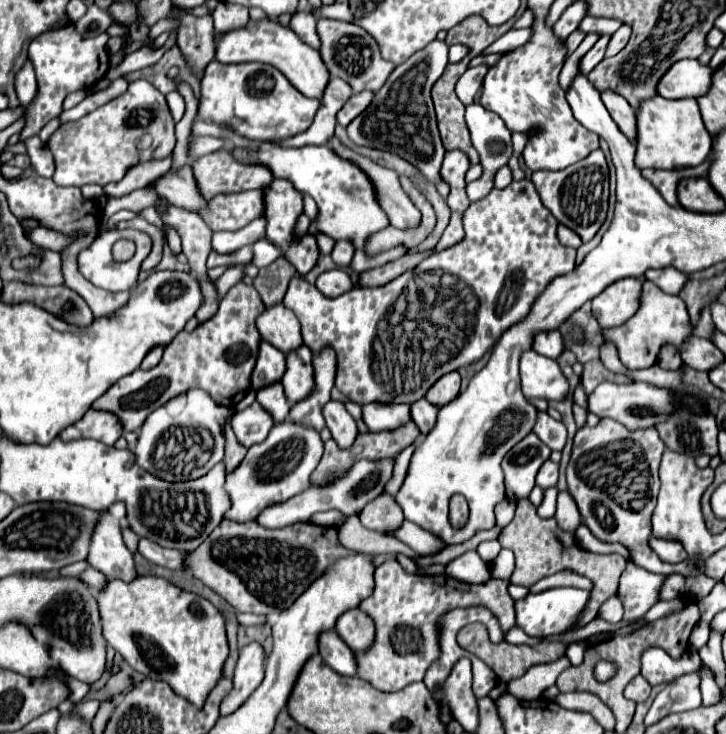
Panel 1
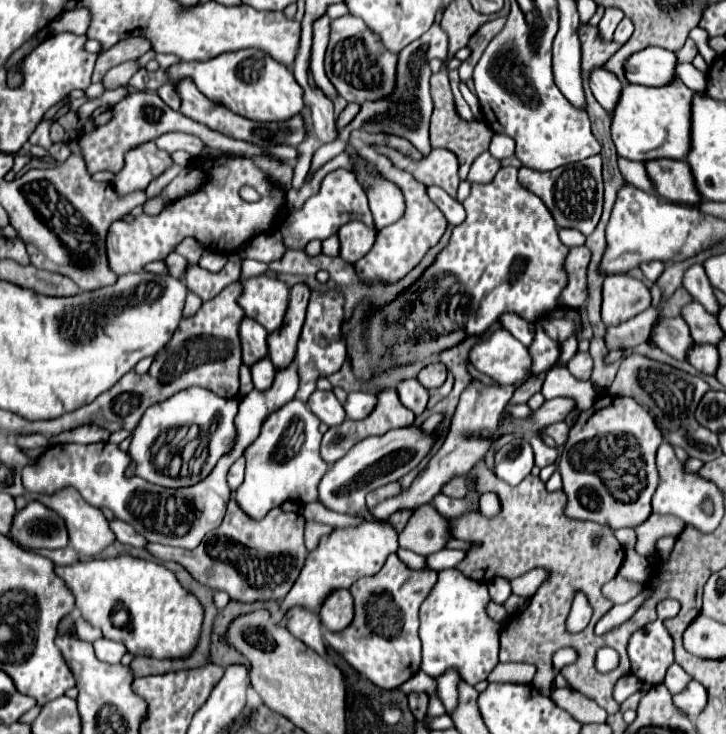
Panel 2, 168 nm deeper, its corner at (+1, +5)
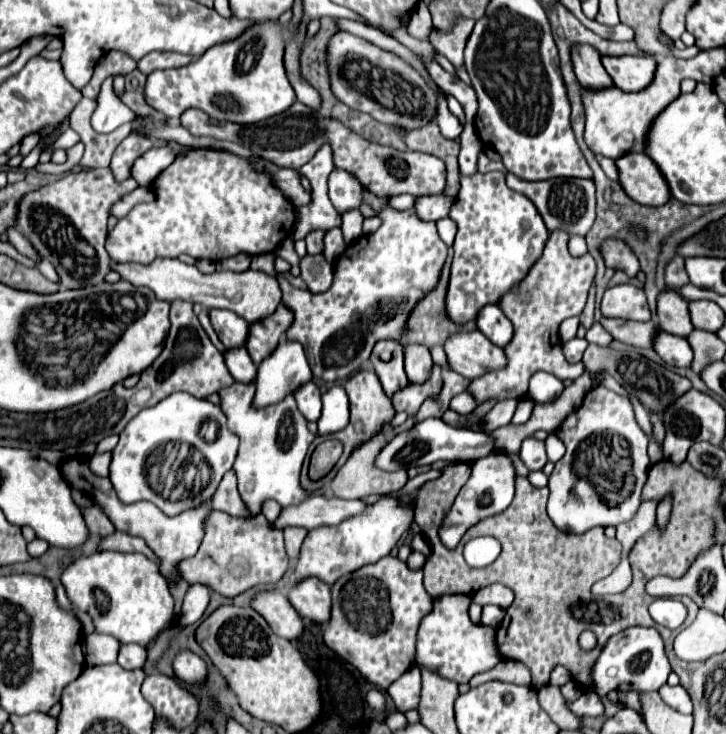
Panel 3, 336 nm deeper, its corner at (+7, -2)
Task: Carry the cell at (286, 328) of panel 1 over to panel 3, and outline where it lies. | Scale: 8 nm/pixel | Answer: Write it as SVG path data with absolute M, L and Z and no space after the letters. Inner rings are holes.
M156 258L156 262L150 264L118 264L110 262L110 270L118 272L122 280L134 284L134 286L146 286L150 288L156 298L172 302L172 300L188 300L188 302L198 302L206 310L210 308L224 308L236 312L240 318L244 318L248 324L264 320L268 314L272 314L280 300L282 292L278 286L278 280L274 276L268 276L264 272L256 270L244 270L244 272L212 272L212 274L202 274L196 266L188 266L176 258Z

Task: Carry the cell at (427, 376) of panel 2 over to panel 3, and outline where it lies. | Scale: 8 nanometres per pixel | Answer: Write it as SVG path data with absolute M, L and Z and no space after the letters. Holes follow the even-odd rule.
M406 344L404 346L404 370L410 382L424 382L430 374L432 358L424 344Z

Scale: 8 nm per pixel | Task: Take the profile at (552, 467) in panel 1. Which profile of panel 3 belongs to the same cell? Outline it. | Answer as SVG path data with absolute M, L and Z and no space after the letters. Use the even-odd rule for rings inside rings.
M534 436L526 438L522 442L522 448L520 448L520 458L522 458L522 462L526 464L528 470L542 470L544 464L548 462L544 442L536 440Z

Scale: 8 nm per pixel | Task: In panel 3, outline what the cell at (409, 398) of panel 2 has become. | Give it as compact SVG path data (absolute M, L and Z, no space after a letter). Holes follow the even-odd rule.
M380 340L372 350L370 362L388 396L392 396L396 390L408 386L408 378L404 372L404 352L402 352L400 342Z

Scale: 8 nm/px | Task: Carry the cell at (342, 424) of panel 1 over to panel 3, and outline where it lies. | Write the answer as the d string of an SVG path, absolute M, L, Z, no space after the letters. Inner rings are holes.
M312 380L302 384L300 388L296 388L294 390L294 398L298 402L298 410L302 412L302 416L306 420L316 422L316 418L320 418L320 406L322 406L320 390L318 390L318 386Z

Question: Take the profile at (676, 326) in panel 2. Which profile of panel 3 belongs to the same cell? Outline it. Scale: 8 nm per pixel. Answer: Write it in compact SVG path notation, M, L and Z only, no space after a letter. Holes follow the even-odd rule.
M600 318L600 324L614 340L636 348L652 348L652 334L656 334L658 330L654 320L634 322L634 320L622 320L622 318Z

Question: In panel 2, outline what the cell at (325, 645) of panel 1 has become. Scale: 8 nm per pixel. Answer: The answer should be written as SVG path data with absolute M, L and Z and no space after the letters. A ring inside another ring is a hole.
M294 609L290 611L288 619L286 619L286 629L298 637L302 643L306 643L308 647L312 647L318 655L326 657L328 655L328 647L324 643L324 635L322 635L322 623L318 613L310 613L304 609Z

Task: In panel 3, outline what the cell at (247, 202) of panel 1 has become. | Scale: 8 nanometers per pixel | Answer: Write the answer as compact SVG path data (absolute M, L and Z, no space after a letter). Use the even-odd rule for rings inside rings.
M186 150L152 182L152 192L152 202L134 206L108 234L106 250L114 262L152 262L154 258L178 258L180 254L218 262L240 252L250 256L266 254L274 252L292 234L296 222L292 202L272 184L272 178L258 172L246 158L238 158L226 150Z

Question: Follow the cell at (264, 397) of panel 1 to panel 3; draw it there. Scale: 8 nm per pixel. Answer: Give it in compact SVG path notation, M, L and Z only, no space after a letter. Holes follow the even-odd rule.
M238 346L236 350L226 350L224 352L224 362L238 382L252 382L256 378L256 364L248 358L248 352L244 346Z

